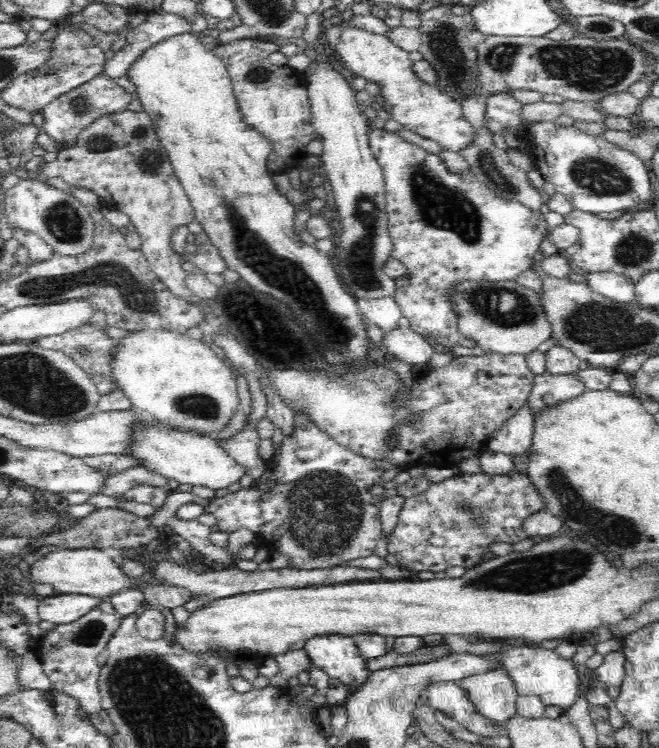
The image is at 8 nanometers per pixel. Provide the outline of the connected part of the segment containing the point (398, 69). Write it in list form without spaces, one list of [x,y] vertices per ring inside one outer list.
[[[341,26],[340,41],[334,48],[334,54],[340,56],[352,74],[380,86],[380,96],[384,98],[391,118],[400,126],[456,152],[473,137],[472,125],[465,120],[458,101],[443,94],[438,85],[428,84],[414,73],[414,61],[410,60],[408,53],[395,46],[385,35],[372,35],[344,26]]]

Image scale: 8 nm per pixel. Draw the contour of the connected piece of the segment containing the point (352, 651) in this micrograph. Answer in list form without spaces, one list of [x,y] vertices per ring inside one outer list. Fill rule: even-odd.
[[[322,633],[308,637],[303,648],[312,665],[343,686],[362,686],[370,676],[365,658],[359,653],[354,638],[342,633]]]

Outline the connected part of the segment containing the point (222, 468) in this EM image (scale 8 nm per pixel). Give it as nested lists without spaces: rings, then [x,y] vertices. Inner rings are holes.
[[[146,428],[137,431],[135,446],[127,456],[134,456],[138,466],[143,466],[152,473],[158,473],[180,484],[202,485],[210,490],[222,490],[231,484],[240,483],[246,476],[247,469],[230,457],[216,439],[200,437],[192,433],[162,431],[161,428]]]

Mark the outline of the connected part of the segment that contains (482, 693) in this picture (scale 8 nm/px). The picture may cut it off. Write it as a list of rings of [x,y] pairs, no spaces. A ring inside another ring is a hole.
[[[504,668],[496,670],[496,672],[490,672],[490,674],[468,676],[468,678],[464,678],[464,680],[456,683],[463,690],[463,694],[466,695],[467,700],[474,707],[476,713],[482,719],[486,719],[490,723],[491,728],[505,728],[509,721],[517,716],[515,702],[518,696]]]

